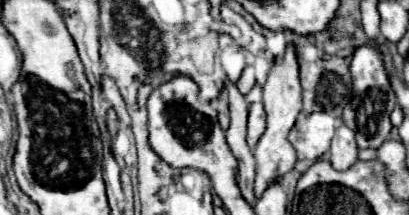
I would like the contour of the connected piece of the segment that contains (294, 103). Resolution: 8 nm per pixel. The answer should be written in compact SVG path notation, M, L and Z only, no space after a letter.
M288 46L286 54L284 54L284 62L274 64L272 72L268 74L268 80L264 84L264 110L268 116L266 132L262 134L262 138L258 140L258 144L254 148L254 158L256 158L254 196L256 198L260 198L266 192L266 188L270 188L284 174L294 170L294 164L298 160L296 150L288 142L288 132L294 126L296 116L302 110L302 88L300 88L300 80L298 80L298 62L296 62L296 54L294 54L292 46Z

